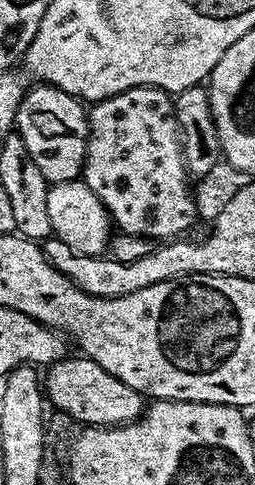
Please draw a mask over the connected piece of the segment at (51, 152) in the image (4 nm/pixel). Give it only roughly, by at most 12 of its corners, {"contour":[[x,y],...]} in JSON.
{"contour":[[51,84],[25,93],[16,135],[50,185],[85,171],[89,113]]}

